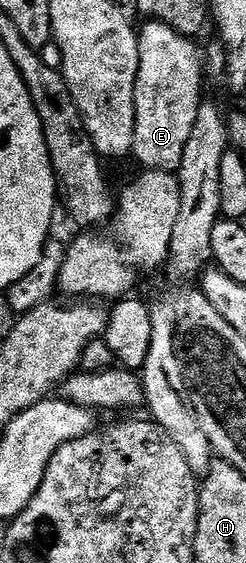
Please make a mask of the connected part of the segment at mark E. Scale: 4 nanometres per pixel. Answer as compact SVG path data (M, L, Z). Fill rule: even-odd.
M145 21L139 27L140 63L136 77L136 127L132 154L141 162L141 167L150 170L179 171L182 154L186 152L186 140L194 132L194 120L198 120L198 108L202 101L200 85L206 79L206 70L202 65L202 50L195 46L187 34L180 34L164 22Z

